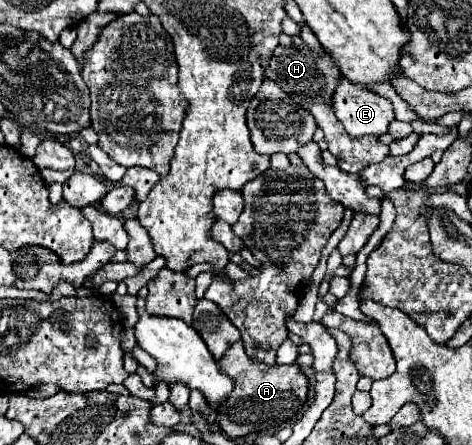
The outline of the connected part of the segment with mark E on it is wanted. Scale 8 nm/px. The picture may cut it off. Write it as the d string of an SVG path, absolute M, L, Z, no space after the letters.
M338 77L332 95L332 109L350 137L382 135L394 119L392 103L364 85L352 85L346 77Z

